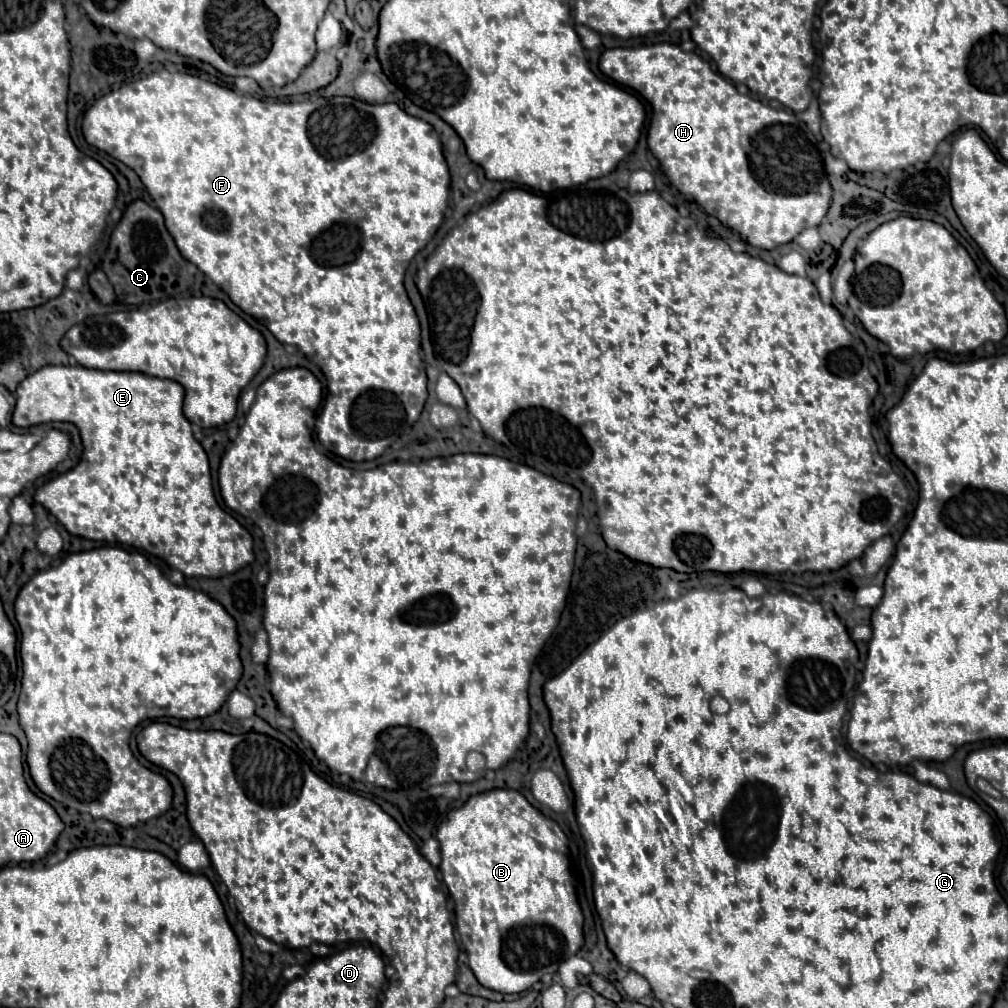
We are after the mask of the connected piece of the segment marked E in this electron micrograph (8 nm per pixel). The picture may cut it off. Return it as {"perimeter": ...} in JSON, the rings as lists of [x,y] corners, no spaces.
{"perimeter":[[[47,365],[41,367],[37,373],[31,373],[21,381],[17,387],[17,405],[13,411],[13,425],[17,427],[33,427],[41,423],[53,423],[53,421],[67,421],[73,423],[79,429],[81,443],[83,443],[83,455],[75,469],[69,473],[59,475],[49,485],[43,485],[35,491],[35,501],[41,503],[71,535],[93,539],[93,541],[105,541],[107,545],[123,545],[131,547],[135,551],[141,551],[145,555],[153,555],[163,559],[171,569],[179,569],[187,577],[225,577],[229,573],[235,573],[237,569],[243,569],[253,561],[253,539],[245,527],[241,527],[229,513],[225,513],[213,495],[211,485],[211,473],[209,473],[209,461],[203,451],[203,447],[195,441],[189,421],[183,417],[183,387],[169,379],[149,377],[143,373],[129,373],[129,371],[99,371],[99,369],[85,369],[85,367],[65,367],[65,365]]]}

